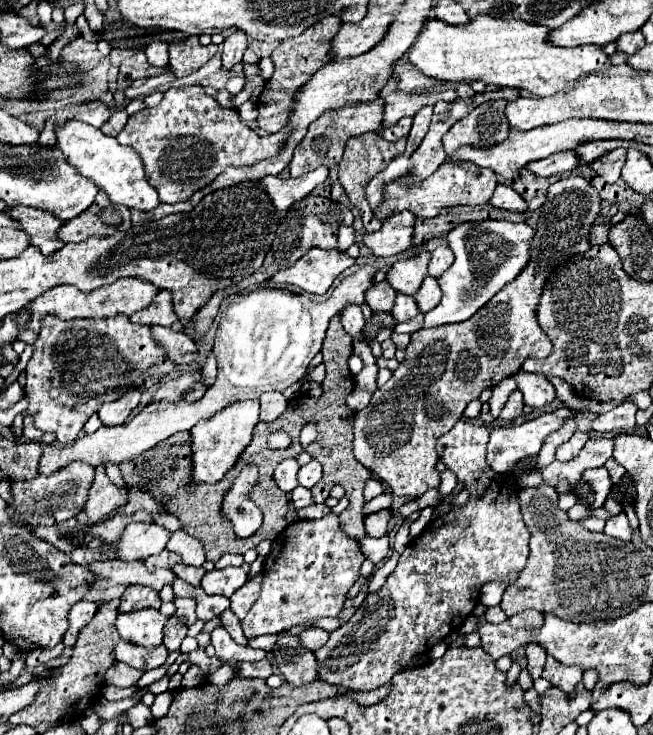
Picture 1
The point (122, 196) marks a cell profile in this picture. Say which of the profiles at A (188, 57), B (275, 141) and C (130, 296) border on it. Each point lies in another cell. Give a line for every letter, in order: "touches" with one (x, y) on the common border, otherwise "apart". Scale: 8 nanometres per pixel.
A: apart
B: touches (142, 166)
C: apart

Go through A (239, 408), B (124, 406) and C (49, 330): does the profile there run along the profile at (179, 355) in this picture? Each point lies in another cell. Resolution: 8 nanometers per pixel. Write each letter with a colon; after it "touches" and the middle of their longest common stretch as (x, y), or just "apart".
A: apart
B: apart
C: touches (160, 347)

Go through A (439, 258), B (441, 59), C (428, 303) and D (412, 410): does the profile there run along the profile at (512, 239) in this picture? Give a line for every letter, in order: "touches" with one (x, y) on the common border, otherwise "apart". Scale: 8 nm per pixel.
A: touches (453, 260)
B: apart
C: touches (439, 300)
D: touches (493, 296)

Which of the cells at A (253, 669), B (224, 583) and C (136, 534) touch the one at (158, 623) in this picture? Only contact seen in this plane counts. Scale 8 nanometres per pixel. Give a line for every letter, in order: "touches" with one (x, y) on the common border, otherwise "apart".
A: apart
B: apart
C: apart

